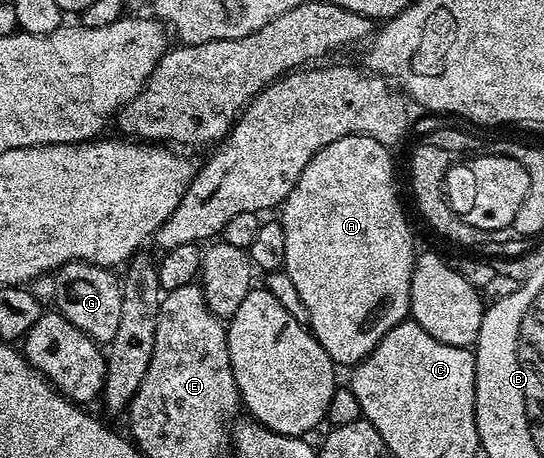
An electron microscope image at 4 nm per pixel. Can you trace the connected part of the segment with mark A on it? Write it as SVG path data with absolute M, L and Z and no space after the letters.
M347 135L315 155L302 169L302 177L282 204L282 222L286 233L286 257L282 270L294 281L302 296L302 305L310 312L307 326L312 336L326 349L333 364L345 369L361 363L394 329L405 322L410 312L410 281L418 254L412 240L412 227L404 216L400 195L396 192L393 152L369 135Z

